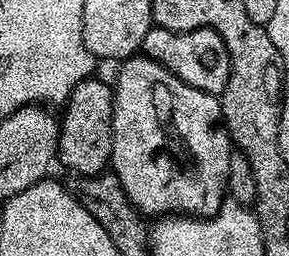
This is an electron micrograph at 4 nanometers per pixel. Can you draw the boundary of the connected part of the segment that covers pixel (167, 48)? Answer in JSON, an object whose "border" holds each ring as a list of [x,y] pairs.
{"border":[[[154,27],[146,35],[142,46],[143,56],[154,59],[166,71],[170,71],[184,85],[194,87],[203,93],[219,95],[223,93],[230,79],[230,55],[226,51],[226,43],[222,43],[222,35],[212,29],[195,29],[194,31],[170,31]]]}

